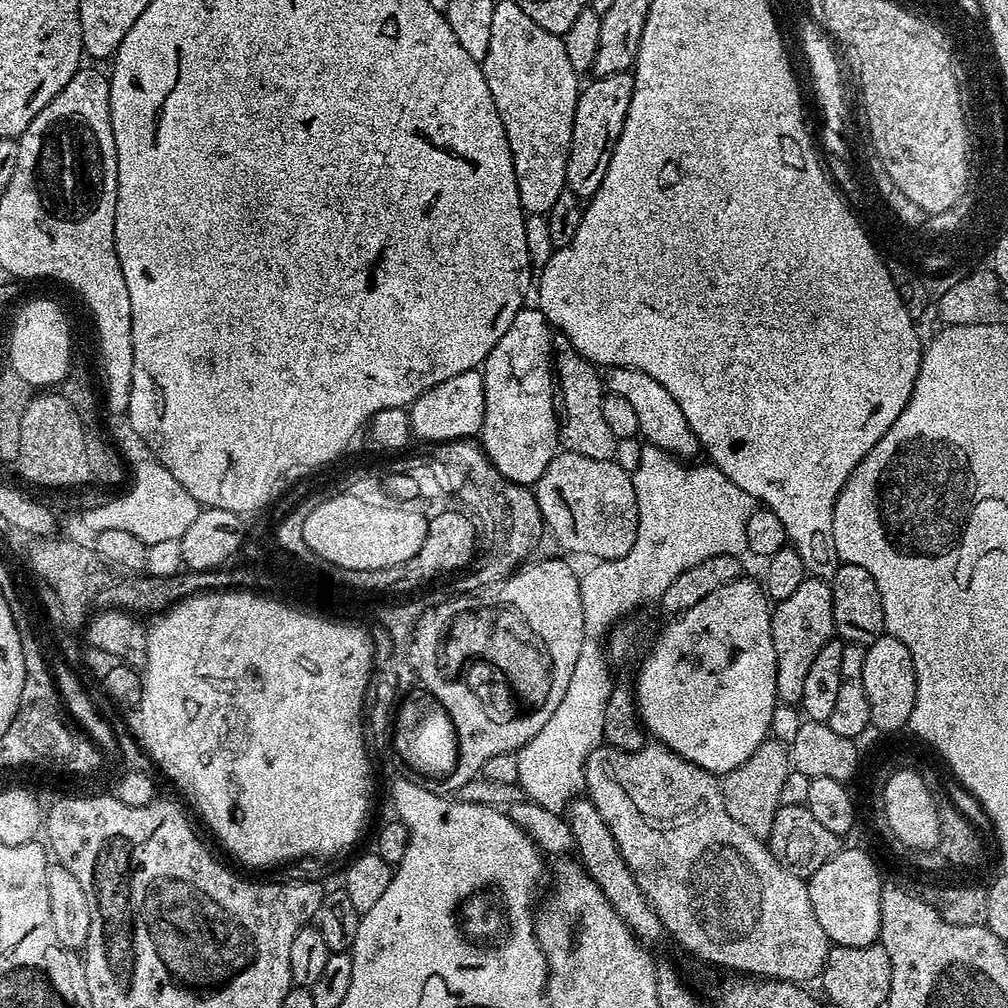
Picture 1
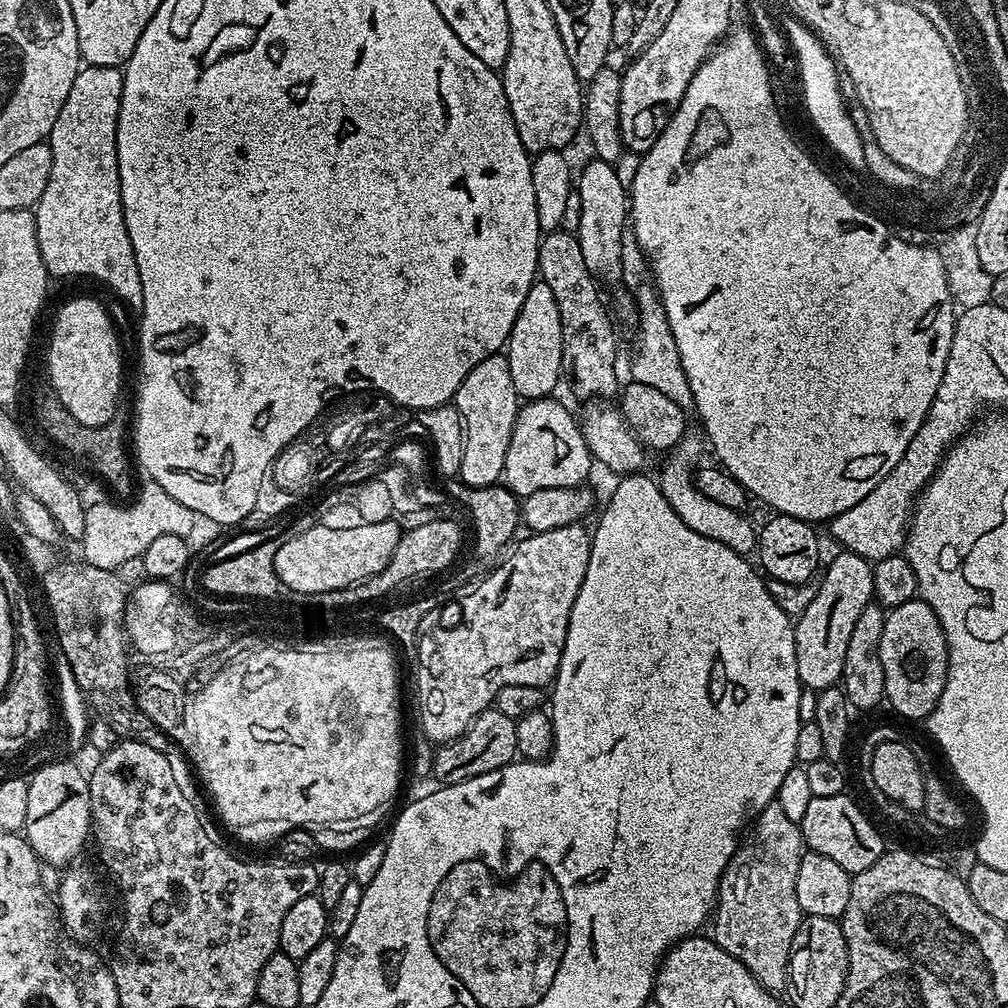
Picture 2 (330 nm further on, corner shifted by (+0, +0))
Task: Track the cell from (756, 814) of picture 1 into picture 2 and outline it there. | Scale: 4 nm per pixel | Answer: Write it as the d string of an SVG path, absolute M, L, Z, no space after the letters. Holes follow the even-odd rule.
M775 802L767 804L767 806L757 814L756 819L751 821L750 828L752 828L752 833L750 833L749 836L747 833L747 835L743 837L742 843L737 847L731 862L726 866L724 877L720 879L718 903L715 905L714 915L710 920L710 928L712 924L710 936L711 939L716 941L718 947L722 950L726 950L726 954L738 958L738 962L742 962L742 966L746 966L750 970L750 974L754 974L756 981L758 981L767 992L780 994L783 993L788 986L788 960L791 958L791 943L794 942L795 931L798 930L802 919L802 913L798 906L796 887L798 886L798 866L802 862L806 849L804 846L804 839L800 833L800 825L790 822L790 818L782 811L782 806L778 806Z

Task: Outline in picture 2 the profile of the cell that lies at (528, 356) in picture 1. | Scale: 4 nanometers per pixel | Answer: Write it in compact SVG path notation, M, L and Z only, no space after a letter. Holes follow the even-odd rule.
M556 398L529 400L521 403L516 413L514 434L510 438L510 450L506 450L506 466L502 477L503 483L517 497L525 498L536 490L545 490L550 487L579 488L585 483L588 471L594 468L592 452L586 446L584 435L580 429L577 417L568 413L564 404L559 404Z

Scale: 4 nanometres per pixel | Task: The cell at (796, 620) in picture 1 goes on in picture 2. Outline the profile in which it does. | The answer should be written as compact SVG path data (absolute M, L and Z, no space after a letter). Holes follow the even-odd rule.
M837 551L837 556L823 569L818 580L818 594L806 606L802 615L795 617L794 646L798 658L798 678L805 688L819 690L841 683L846 666L846 649L850 643L850 633L862 610L873 603L872 564L853 552Z

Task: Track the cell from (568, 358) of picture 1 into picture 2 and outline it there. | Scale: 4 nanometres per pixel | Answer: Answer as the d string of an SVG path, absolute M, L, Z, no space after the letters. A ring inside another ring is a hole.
M557 230L555 232L547 233L547 235L541 239L540 249L538 250L538 276L541 281L546 283L547 286L550 286L551 293L553 293L554 298L557 299L558 313L562 326L562 346L564 347L563 359L568 362L572 360L572 380L574 383L576 383L577 390L580 391L582 395L584 395L584 398L615 397L618 392L618 384L616 388L616 332L614 329L612 329L612 320L610 317L608 317L607 306L604 305L602 301L600 301L600 292L598 289L596 289L596 287L598 287L598 281L596 277L592 275L592 271L590 271L586 266L586 258L582 258L582 246L578 246L578 238L574 232Z

